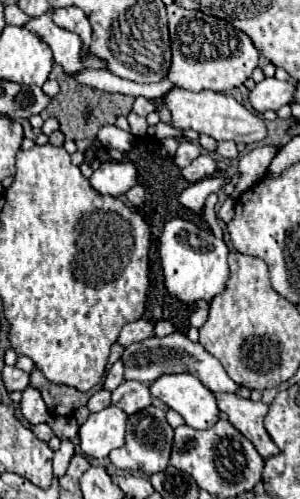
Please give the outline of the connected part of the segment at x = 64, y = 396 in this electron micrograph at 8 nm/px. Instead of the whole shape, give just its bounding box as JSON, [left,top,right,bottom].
[31,370,104,418]

